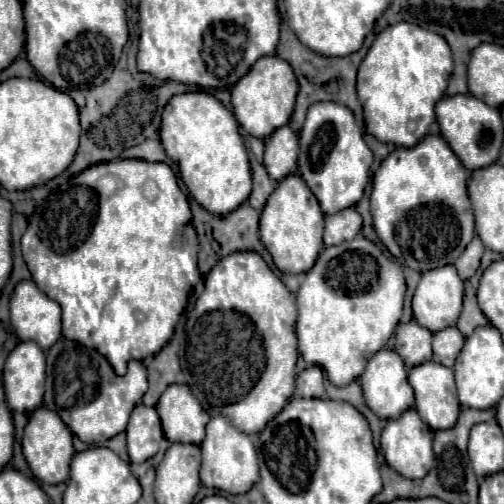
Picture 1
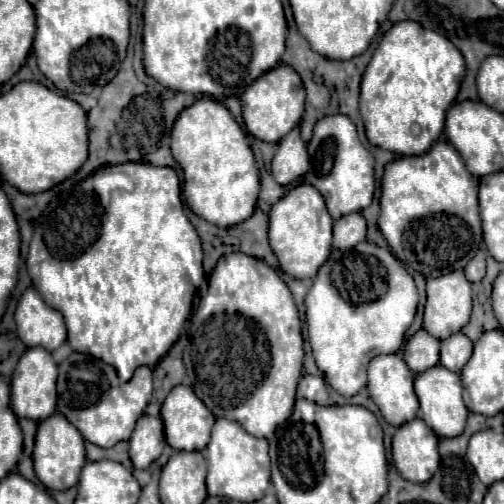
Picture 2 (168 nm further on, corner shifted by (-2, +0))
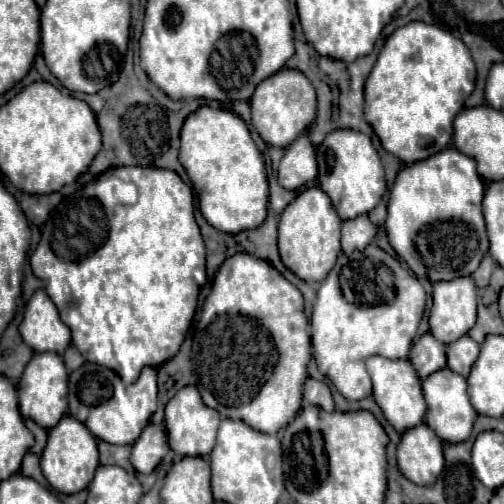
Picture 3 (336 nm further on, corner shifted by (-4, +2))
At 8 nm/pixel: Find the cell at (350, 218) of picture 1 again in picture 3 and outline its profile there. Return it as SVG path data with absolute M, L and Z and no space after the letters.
M356 216L352 220L342 222L342 250L354 252L366 248L376 234L376 226L368 220L368 216Z

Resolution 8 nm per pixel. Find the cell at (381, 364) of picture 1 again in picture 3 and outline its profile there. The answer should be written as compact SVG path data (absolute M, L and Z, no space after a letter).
M370 356L366 360L366 370L374 384L372 396L380 404L384 418L396 428L396 432L402 434L408 428L414 428L416 424L420 424L424 420L426 404L424 404L424 396L422 396L422 388L420 388L420 378L416 376L416 370L412 368L408 358L388 360L384 356Z

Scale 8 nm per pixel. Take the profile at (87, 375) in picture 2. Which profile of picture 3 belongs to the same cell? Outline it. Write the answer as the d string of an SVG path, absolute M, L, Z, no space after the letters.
M84 362L68 376L68 414L80 420L98 440L108 444L134 444L156 410L156 370L144 368L134 384L124 384L106 366Z

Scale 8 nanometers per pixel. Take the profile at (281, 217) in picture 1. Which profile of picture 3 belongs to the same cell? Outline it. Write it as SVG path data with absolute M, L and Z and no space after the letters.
M318 186L306 188L280 214L278 250L284 266L306 282L324 280L324 276L332 270L336 256L340 254L340 224L342 220L336 216L336 210L332 208L328 196L324 196Z

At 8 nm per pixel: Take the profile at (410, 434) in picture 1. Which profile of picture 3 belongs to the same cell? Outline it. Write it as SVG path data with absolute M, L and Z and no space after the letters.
M426 424L410 428L398 444L398 468L418 486L434 484L444 468L442 440Z

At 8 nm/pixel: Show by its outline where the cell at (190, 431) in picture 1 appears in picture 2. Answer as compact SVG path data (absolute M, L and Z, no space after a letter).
M176 386L166 396L160 418L164 422L166 442L174 450L204 450L214 426L214 414L188 386Z

